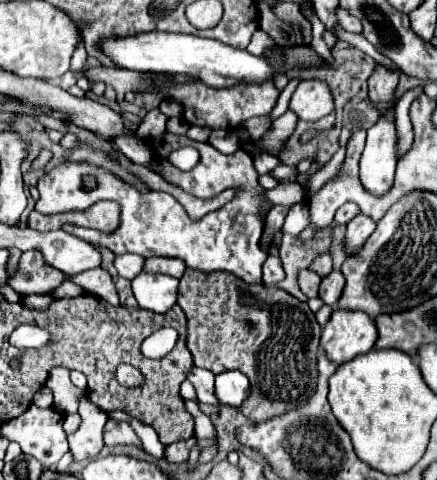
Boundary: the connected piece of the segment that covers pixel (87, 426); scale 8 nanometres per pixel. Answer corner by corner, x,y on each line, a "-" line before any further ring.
83,392
79,398
79,416
81,426
69,436
69,448
75,460
93,458
103,448
103,426
107,422
107,414
99,410

